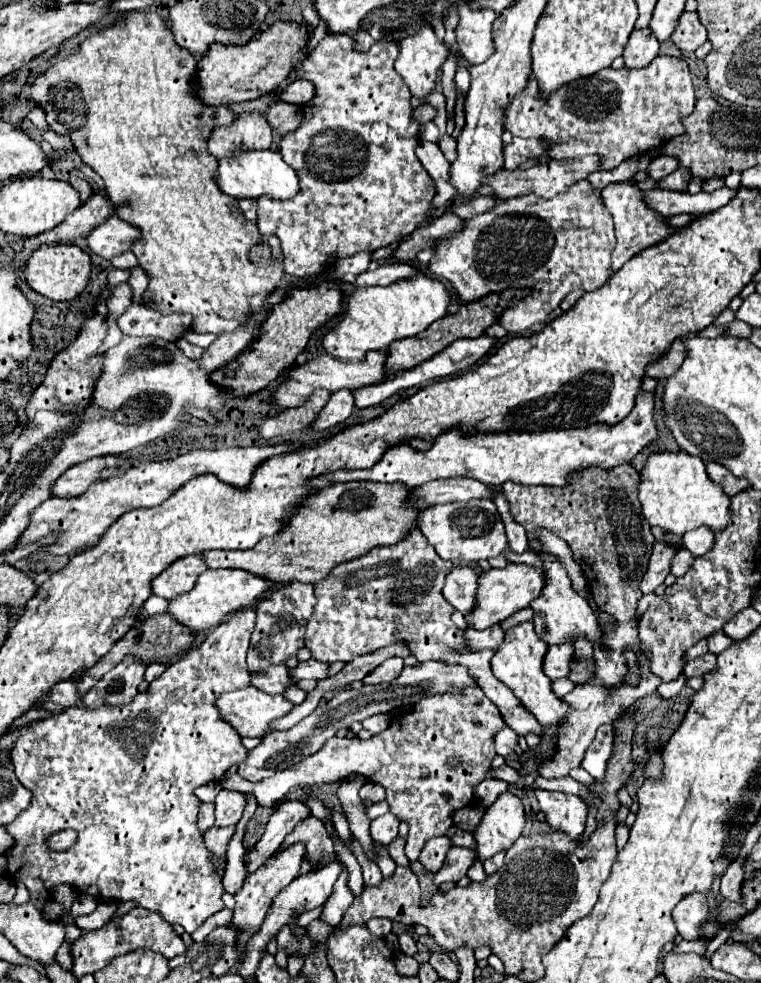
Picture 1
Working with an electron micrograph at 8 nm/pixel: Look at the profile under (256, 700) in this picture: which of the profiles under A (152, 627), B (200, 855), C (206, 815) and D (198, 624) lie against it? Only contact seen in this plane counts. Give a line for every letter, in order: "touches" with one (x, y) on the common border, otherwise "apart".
A: apart
B: touches (218, 712)
C: apart
D: apart

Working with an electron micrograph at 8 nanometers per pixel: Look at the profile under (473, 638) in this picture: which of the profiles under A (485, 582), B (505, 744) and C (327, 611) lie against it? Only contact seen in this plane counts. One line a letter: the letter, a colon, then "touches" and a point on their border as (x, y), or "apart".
A: touches (484, 628)
B: apart
C: touches (473, 648)

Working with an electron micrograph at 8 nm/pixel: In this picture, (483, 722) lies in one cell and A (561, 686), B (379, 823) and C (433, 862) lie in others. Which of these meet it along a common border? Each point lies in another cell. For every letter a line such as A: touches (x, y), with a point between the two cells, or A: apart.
A: apart
B: touches (395, 815)
C: touches (426, 841)

